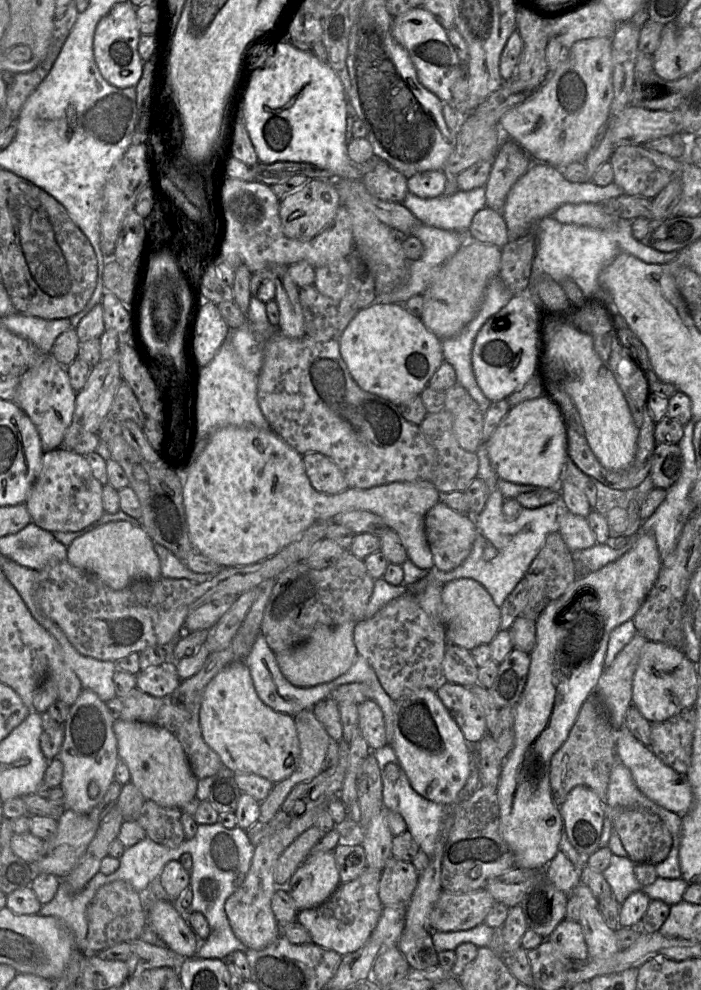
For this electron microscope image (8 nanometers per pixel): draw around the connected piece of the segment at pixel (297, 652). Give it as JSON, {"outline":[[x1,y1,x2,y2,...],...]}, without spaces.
{"outline":[[352,621,335,627,318,625,305,642,276,654,281,673,296,687,321,685,343,675,358,656,354,643,355,626,356,623]]}

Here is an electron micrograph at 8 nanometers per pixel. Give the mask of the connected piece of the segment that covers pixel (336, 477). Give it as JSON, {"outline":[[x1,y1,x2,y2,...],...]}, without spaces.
{"outline":[[309,452,302,456,302,462,306,475,316,491,334,495,349,488,342,471,325,455]]}

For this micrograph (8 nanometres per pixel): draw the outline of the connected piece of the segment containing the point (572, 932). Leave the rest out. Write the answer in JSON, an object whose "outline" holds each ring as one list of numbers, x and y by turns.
{"outline":[[565,918,548,939,554,942,568,959,581,961,590,959,582,926,578,921]]}

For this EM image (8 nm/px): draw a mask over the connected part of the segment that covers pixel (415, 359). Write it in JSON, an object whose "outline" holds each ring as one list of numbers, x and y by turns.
{"outline":[[374,302,352,319,339,338,348,370,364,391,399,406,420,395,442,362,442,341,404,304]]}

